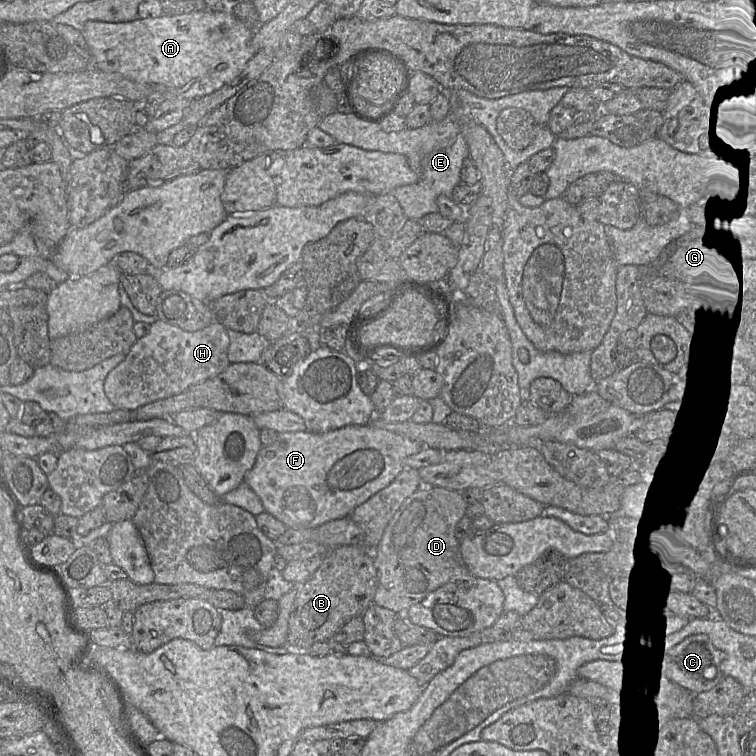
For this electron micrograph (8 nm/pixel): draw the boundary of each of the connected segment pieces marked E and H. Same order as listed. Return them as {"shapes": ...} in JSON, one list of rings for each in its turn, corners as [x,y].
{"shapes":[[[[335,111],[324,117],[317,127],[333,136],[338,143],[364,150],[404,155],[411,168],[419,174],[419,180],[414,184],[397,187],[391,194],[410,220],[419,220],[428,214],[439,212],[437,197],[441,194],[452,195],[454,188],[461,182],[464,160],[469,157],[467,141],[453,114],[448,114],[440,121],[433,120],[420,128],[407,127],[398,132],[386,132],[380,124],[362,120],[354,113]]],[[[157,319],[151,324],[150,332],[144,337],[137,338],[125,359],[109,372],[104,382],[105,394],[117,410],[129,411],[178,395],[189,387],[223,372],[230,364],[227,356],[229,344],[227,329],[217,320],[201,330],[189,332]]]]}

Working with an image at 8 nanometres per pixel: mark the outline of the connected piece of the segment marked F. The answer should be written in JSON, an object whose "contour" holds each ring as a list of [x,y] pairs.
{"contour":[[[369,424],[347,425],[325,433],[313,433],[309,431],[278,433],[278,437],[272,445],[261,448],[257,455],[254,466],[244,476],[244,482],[247,483],[247,485],[260,498],[265,511],[271,516],[274,516],[276,519],[281,521],[287,527],[287,529],[315,529],[331,520],[336,520],[350,516],[357,507],[361,506],[376,493],[389,486],[405,468],[405,460],[409,456],[419,453],[424,448],[425,445],[421,442],[411,440],[407,437],[400,436],[385,429],[370,426]]]}

